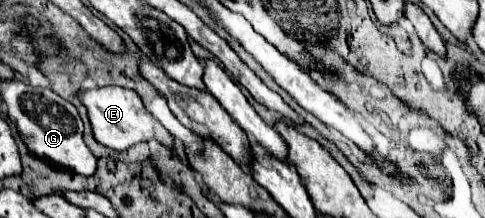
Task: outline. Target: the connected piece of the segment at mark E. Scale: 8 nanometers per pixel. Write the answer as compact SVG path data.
M105 86L105 88L85 90L85 92L79 94L79 98L83 100L83 104L89 110L89 120L91 120L91 126L93 126L93 134L95 134L95 140L99 144L103 144L107 148L113 148L113 150L127 150L129 146L133 146L137 142L147 142L147 140L155 138L165 148L173 150L171 134L147 112L141 98L133 90L119 88L119 86Z

